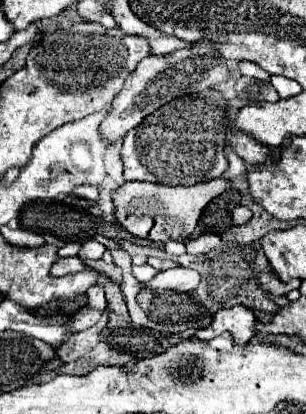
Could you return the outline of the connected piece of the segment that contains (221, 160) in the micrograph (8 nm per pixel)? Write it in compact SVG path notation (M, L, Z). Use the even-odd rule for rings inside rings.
M214 89L172 99L124 137L124 179L162 185L194 185L212 177L222 177L228 169L228 161L222 153L226 123L226 101Z

